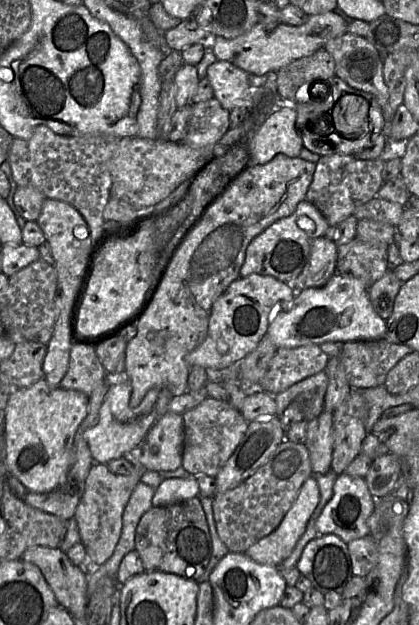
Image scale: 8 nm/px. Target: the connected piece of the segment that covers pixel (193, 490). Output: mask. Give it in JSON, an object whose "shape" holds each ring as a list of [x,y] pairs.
{"shape":[[[196,477],[164,479],[155,489],[152,506],[164,506],[193,497],[199,497],[200,488]]]}

